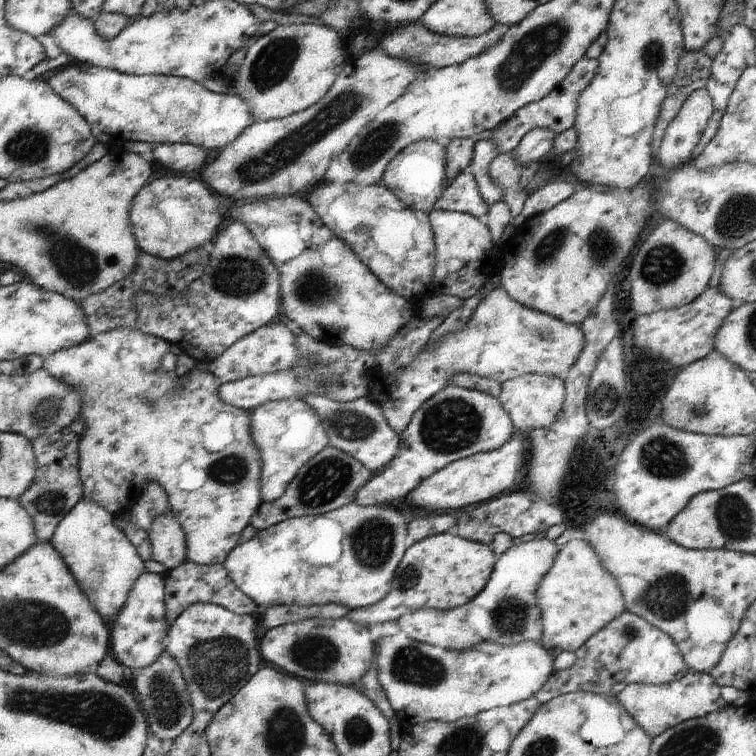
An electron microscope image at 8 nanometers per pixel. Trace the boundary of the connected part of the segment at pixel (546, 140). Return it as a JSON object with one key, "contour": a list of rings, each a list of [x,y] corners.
{"contour":[[[536,128],[536,130],[528,132],[522,138],[512,154],[516,156],[520,166],[526,166],[530,162],[541,161],[552,150],[554,136],[556,136],[556,133],[548,130],[548,128]]]}

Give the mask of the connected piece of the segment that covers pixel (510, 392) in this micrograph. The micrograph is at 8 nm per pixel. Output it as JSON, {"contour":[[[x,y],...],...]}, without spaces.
{"contour":[[[523,374],[501,383],[501,386],[502,392],[497,399],[512,419],[517,431],[526,433],[531,429],[544,430],[558,420],[565,401],[565,384],[561,378]]]}

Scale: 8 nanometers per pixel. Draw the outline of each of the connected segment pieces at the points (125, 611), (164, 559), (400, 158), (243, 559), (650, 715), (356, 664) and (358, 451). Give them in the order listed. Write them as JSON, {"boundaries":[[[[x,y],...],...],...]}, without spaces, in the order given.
{"boundaries":[[[[144,571],[142,576],[134,582],[132,590],[124,608],[118,612],[110,634],[110,653],[120,664],[136,671],[148,668],[158,660],[158,656],[165,652],[166,638],[171,627],[166,620],[166,606],[164,606],[165,578],[158,573]]],[[[171,512],[158,516],[148,534],[152,544],[152,561],[163,564],[167,571],[186,561],[186,536]]],[[[428,139],[403,148],[390,160],[377,184],[389,188],[406,206],[429,214],[448,185],[445,143]]],[[[352,501],[350,504],[324,513],[323,515],[308,515],[305,517],[286,519],[274,526],[270,526],[270,528],[267,528],[266,530],[257,531],[254,537],[250,540],[236,545],[228,553],[223,565],[226,567],[226,572],[232,579],[232,582],[234,582],[234,584],[236,584],[248,598],[254,600],[262,610],[278,605],[309,607],[312,605],[337,604],[344,605],[351,609],[364,608],[368,605],[372,606],[373,604],[378,604],[379,600],[384,600],[384,596],[388,596],[388,592],[390,592],[390,583],[392,582],[392,578],[394,578],[394,572],[396,572],[396,568],[398,568],[398,564],[400,564],[402,557],[406,552],[407,548],[404,543],[404,539],[407,536],[405,514],[406,511],[402,507],[396,508],[395,506],[391,507],[384,505],[365,507]]],[[[688,672],[686,676],[669,682],[668,684],[652,685],[630,683],[616,694],[618,702],[628,711],[636,724],[654,738],[666,729],[681,722],[706,716],[710,709],[717,709],[724,705],[720,694],[720,685],[706,673]]],[[[348,617],[306,619],[268,629],[259,650],[261,658],[303,680],[360,686],[375,657],[375,642],[370,639],[369,629],[354,624]]],[[[306,394],[301,399],[318,414],[330,446],[349,454],[370,469],[370,472],[378,473],[394,460],[400,446],[400,437],[388,424],[386,417],[382,414],[382,408],[376,402],[368,400],[367,397],[360,397],[341,403],[330,400],[322,394]]]]}

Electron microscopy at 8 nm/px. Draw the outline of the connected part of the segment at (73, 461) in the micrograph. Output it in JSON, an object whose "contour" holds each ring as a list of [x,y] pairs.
{"contour":[[[73,432],[38,436],[31,441],[36,460],[34,480],[30,488],[19,496],[19,503],[34,521],[34,534],[40,541],[50,541],[63,516],[70,512],[83,497],[78,468],[78,435]]]}

